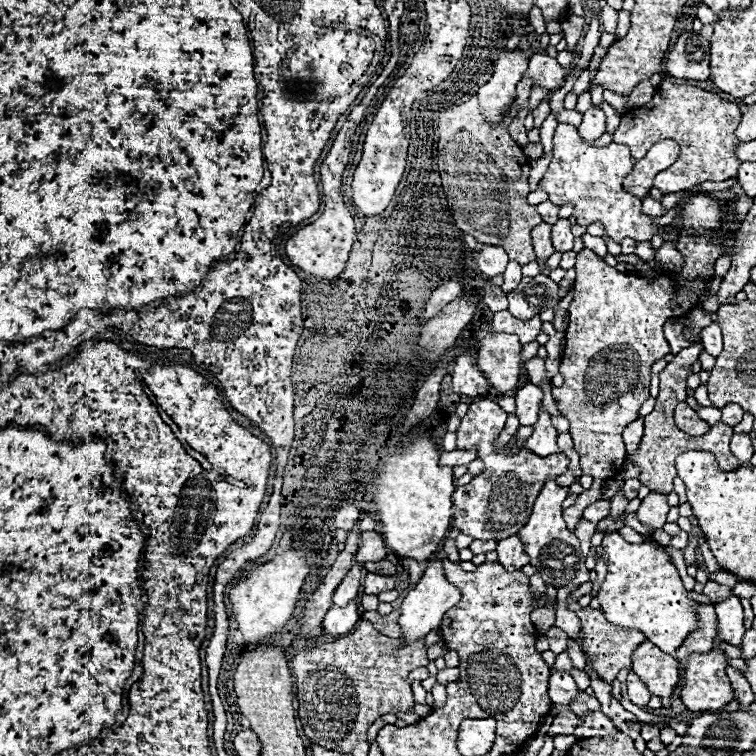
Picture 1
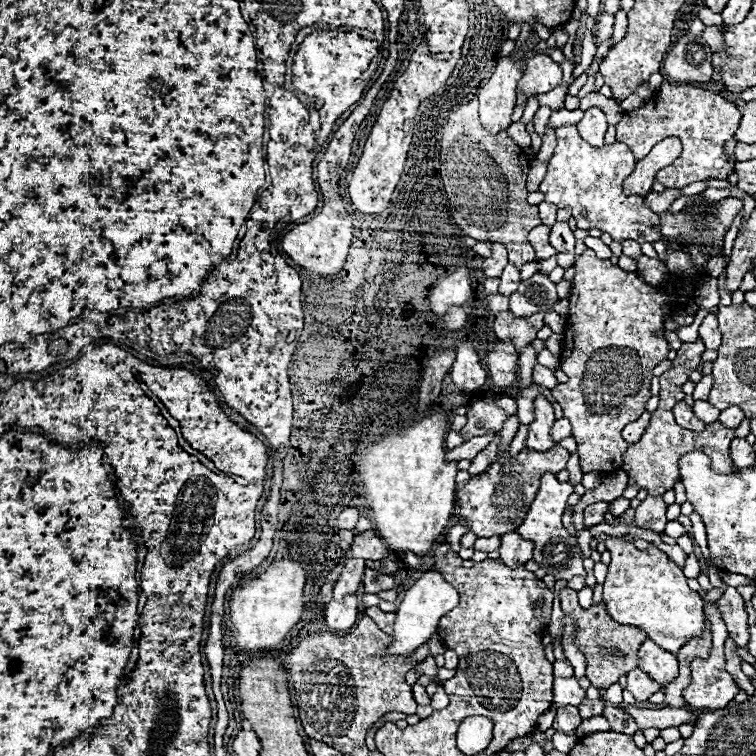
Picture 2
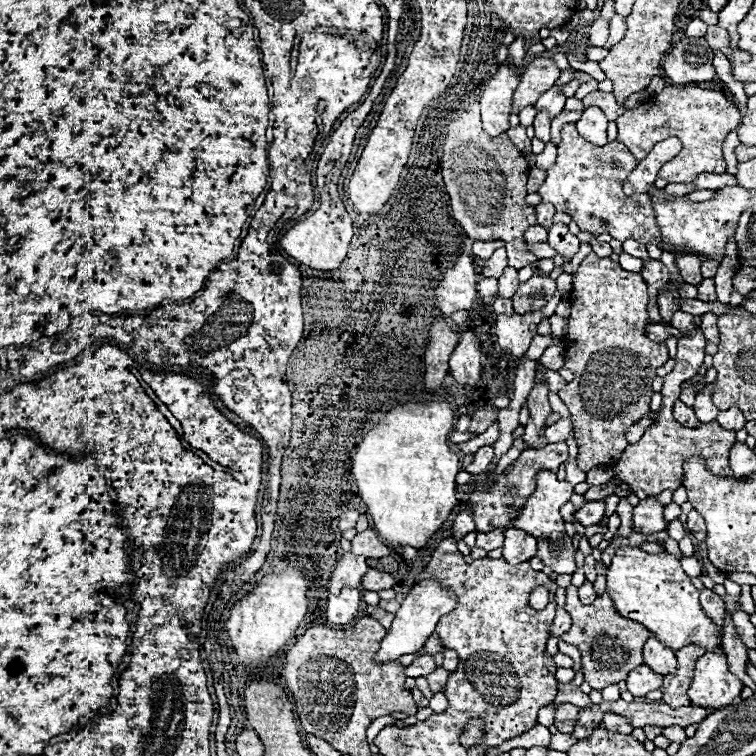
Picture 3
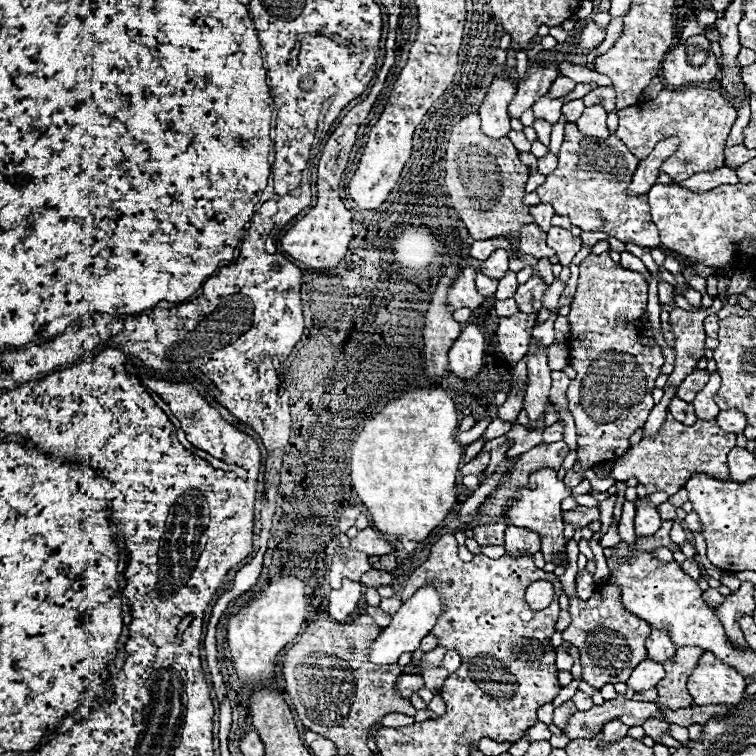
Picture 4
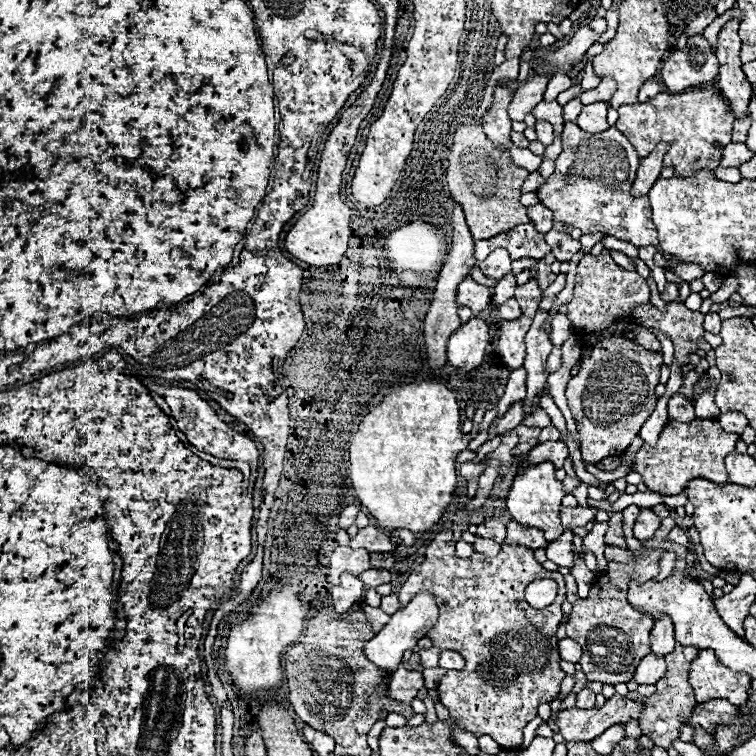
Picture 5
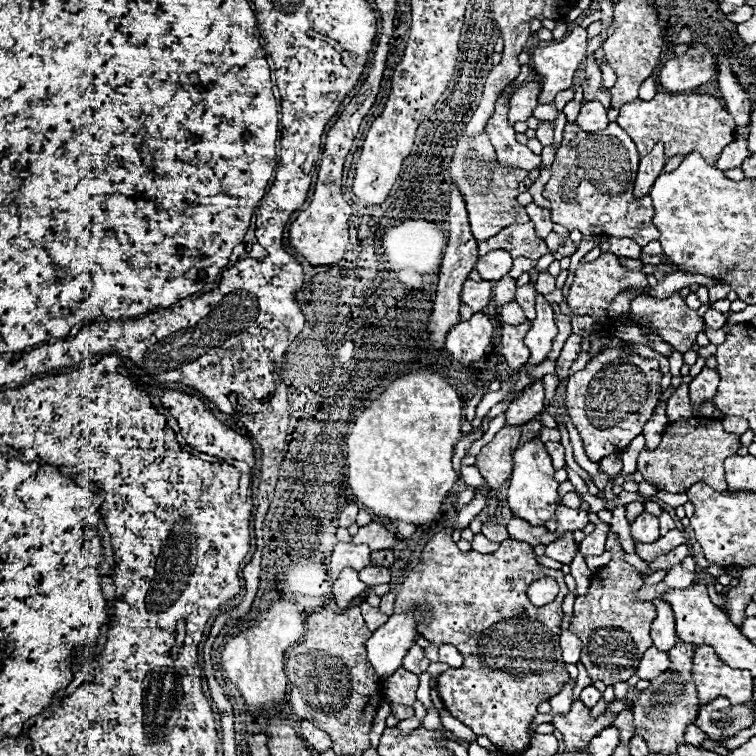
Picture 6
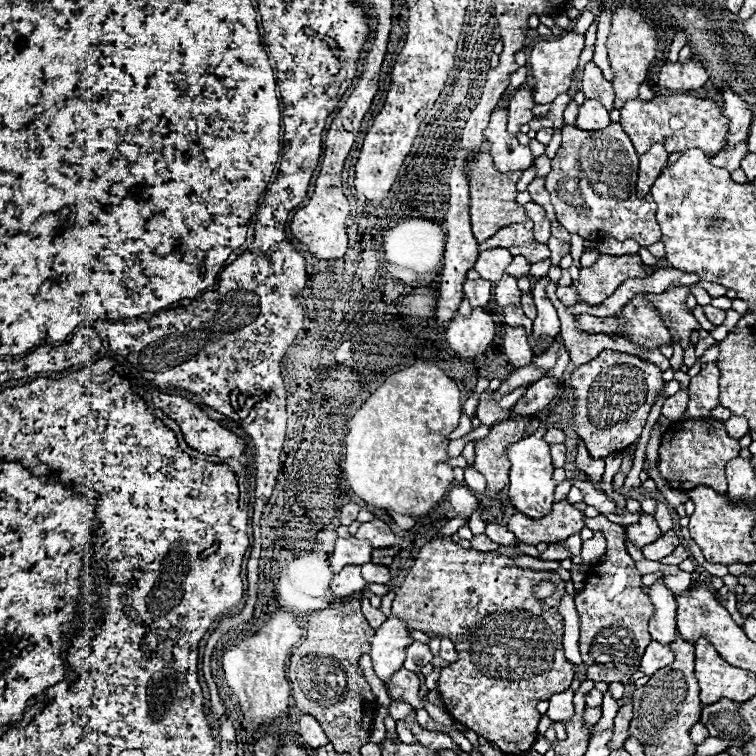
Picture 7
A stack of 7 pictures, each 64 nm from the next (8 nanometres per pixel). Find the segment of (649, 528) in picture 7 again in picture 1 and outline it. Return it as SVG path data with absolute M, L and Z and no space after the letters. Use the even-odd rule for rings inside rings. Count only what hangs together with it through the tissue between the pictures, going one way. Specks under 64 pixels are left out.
M650 492L650 494L642 500L636 516L638 516L638 520L640 520L642 524L646 524L646 526L662 528L662 526L666 524L666 514L668 514L668 510L670 510L670 506L668 506L666 494Z

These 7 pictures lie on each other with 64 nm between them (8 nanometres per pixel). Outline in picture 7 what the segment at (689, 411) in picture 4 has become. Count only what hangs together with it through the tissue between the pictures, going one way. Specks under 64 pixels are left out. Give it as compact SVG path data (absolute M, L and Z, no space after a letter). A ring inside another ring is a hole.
M679 390L674 396L666 398L666 402L662 406L662 416L670 418L670 420L682 420L682 414L686 412L688 400L688 390Z

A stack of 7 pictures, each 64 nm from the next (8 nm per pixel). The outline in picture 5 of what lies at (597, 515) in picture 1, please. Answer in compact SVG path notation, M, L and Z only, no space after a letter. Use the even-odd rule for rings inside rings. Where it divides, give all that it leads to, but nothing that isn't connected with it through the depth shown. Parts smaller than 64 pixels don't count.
M562 508L560 512L560 520L564 528L572 528L572 526L586 526L590 520L594 520L594 516L598 514L596 508Z

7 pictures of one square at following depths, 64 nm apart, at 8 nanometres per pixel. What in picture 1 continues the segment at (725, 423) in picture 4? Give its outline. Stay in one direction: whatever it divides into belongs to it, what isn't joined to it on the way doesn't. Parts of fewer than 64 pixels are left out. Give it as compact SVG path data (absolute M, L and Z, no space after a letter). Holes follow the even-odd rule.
M728 404L722 408L722 422L726 422L728 426L736 426L742 420L744 410L738 404Z

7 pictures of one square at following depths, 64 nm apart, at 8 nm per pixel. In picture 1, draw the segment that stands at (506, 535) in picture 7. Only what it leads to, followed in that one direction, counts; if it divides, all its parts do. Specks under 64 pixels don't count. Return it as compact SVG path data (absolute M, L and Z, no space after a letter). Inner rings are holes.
M474 540L468 548L470 548L472 554L486 554L486 552L492 552L492 550L496 548L496 542L494 542L494 540L488 540L488 542L484 542L484 540Z

